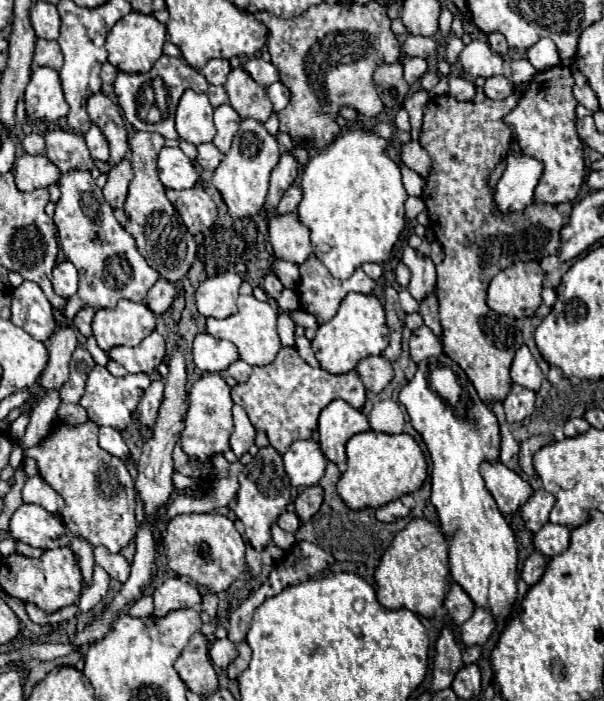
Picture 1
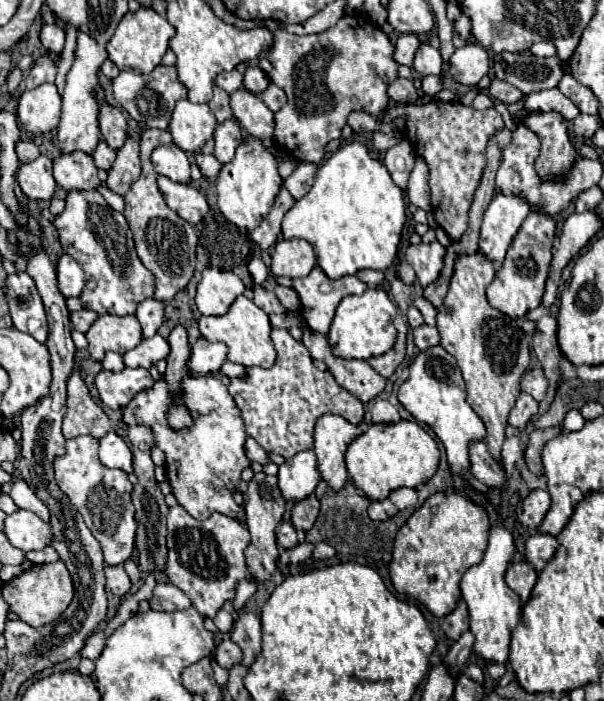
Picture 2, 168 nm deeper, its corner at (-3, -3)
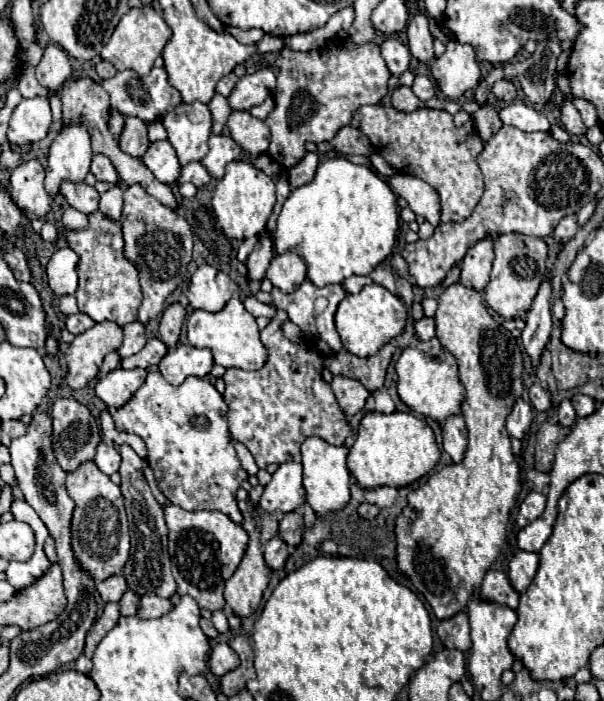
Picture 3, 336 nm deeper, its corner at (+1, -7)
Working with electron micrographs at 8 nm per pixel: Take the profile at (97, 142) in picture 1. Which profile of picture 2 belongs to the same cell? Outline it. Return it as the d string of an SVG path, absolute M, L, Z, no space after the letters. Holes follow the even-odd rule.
M100 141L98 147L96 147L96 151L94 151L94 155L92 155L92 159L94 159L94 163L96 163L98 169L108 171L112 167L114 159L116 159L116 151L110 149L104 141Z

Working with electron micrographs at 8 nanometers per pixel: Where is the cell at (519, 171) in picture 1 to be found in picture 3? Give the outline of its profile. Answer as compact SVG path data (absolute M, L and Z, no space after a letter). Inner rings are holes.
M486 237L480 243L472 245L466 251L466 257L462 261L460 283L464 283L466 287L472 287L476 291L484 291L484 287L490 279L492 259L494 259L494 237Z

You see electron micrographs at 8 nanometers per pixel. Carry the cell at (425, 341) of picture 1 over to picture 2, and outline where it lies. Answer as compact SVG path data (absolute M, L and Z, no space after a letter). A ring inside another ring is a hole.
M426 323L420 325L420 327L416 327L412 333L414 333L414 343L416 343L416 347L420 351L424 351L424 349L434 347L434 345L440 343L440 335L438 335L436 327L430 327Z

